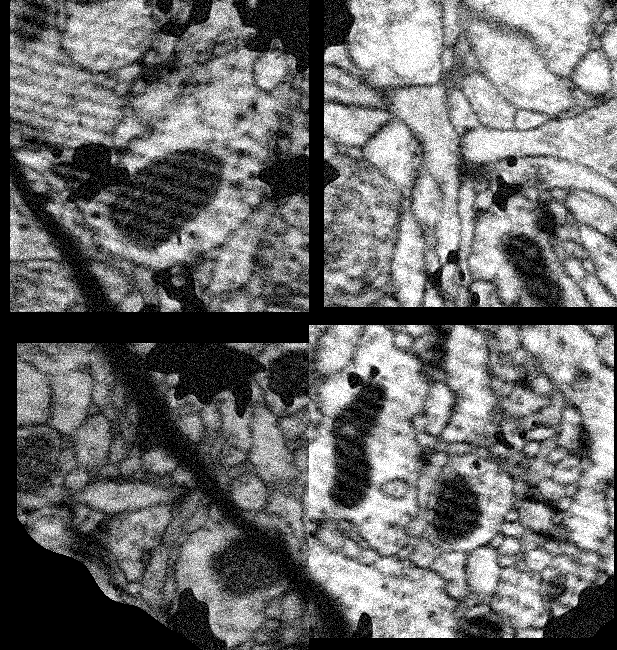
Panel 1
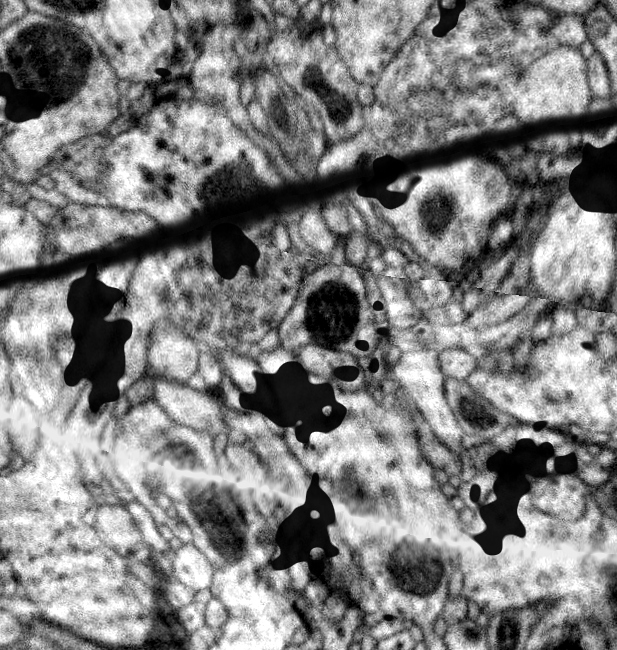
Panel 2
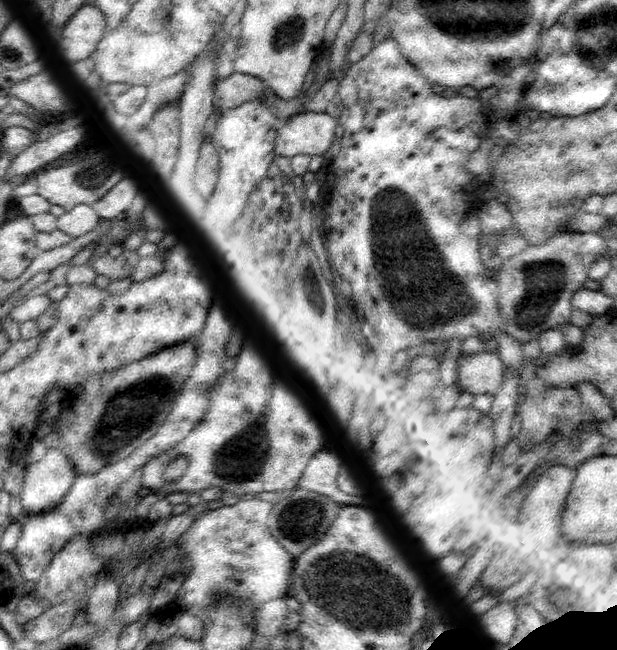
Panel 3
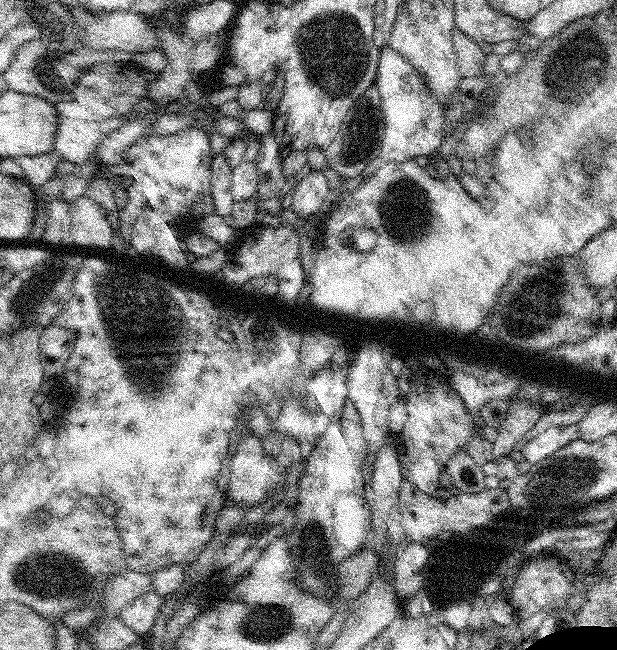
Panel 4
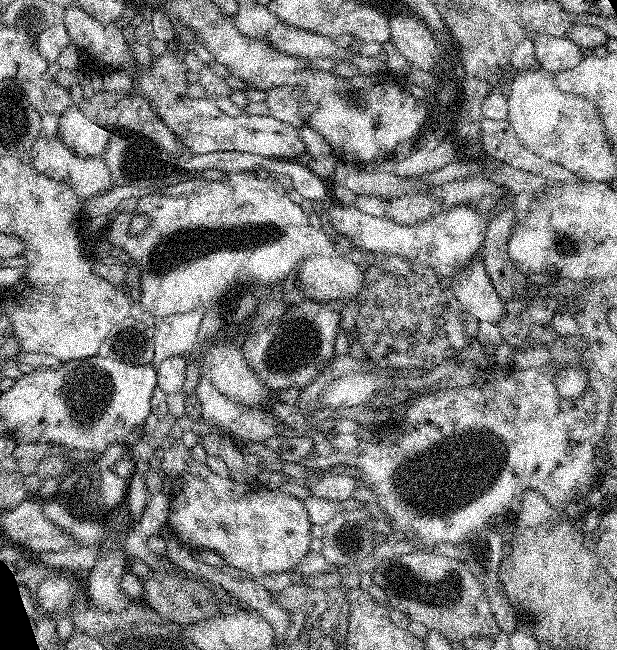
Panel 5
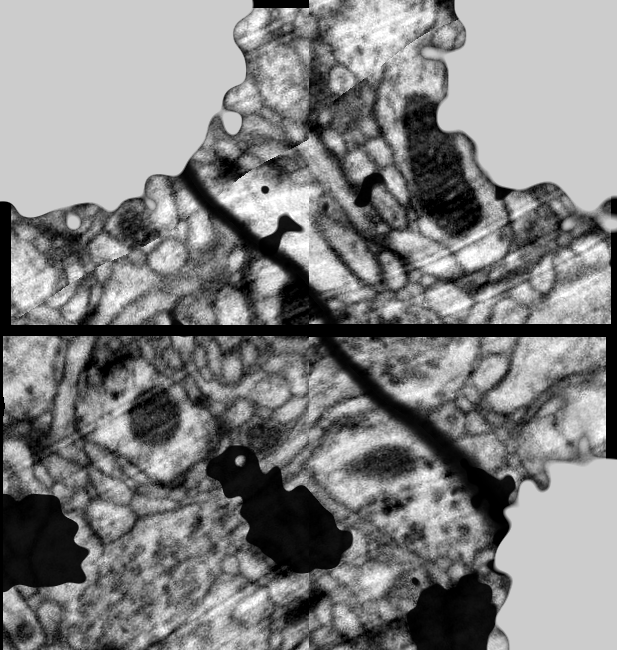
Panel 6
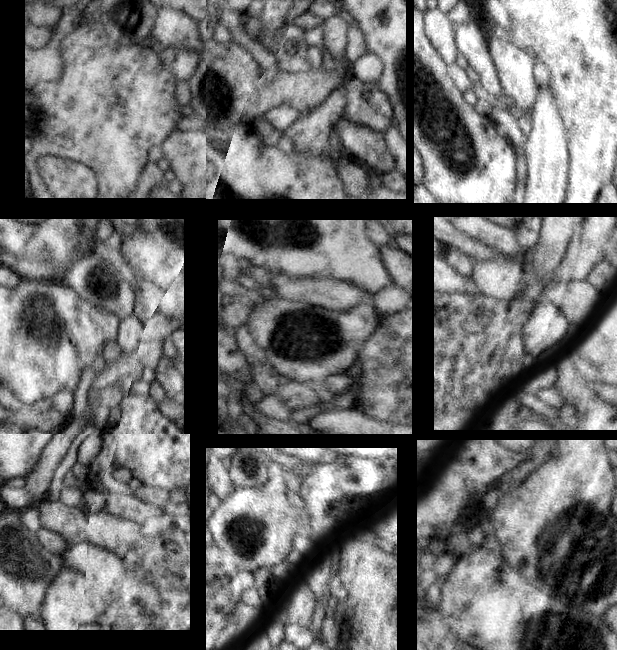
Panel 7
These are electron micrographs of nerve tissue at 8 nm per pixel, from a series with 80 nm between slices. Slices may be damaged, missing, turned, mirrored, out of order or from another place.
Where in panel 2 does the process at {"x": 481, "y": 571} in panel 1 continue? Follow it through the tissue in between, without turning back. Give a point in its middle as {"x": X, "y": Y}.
{"x": 468, "y": 641}

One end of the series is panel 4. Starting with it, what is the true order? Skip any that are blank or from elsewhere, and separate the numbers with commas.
4, 3, 5, 1, 7, 2, 6

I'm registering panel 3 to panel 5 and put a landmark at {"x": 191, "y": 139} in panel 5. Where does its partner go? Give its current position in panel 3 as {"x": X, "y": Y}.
{"x": 170, "y": 340}

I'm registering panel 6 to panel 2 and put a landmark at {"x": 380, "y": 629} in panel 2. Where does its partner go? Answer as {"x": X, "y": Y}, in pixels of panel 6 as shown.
{"x": 254, "y": 41}

